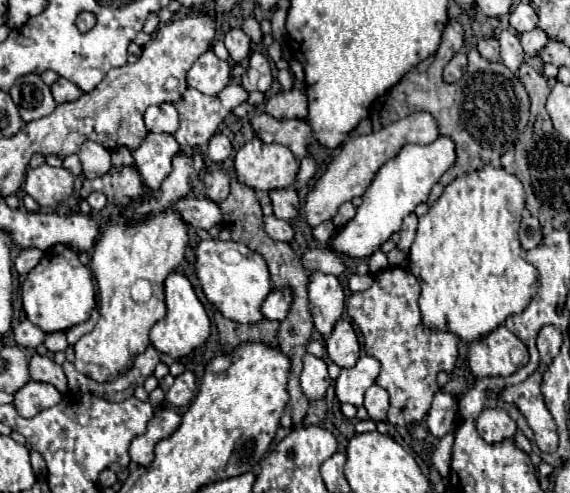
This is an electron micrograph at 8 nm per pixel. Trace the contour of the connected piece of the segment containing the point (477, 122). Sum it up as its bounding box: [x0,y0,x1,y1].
[369,21,530,187]

